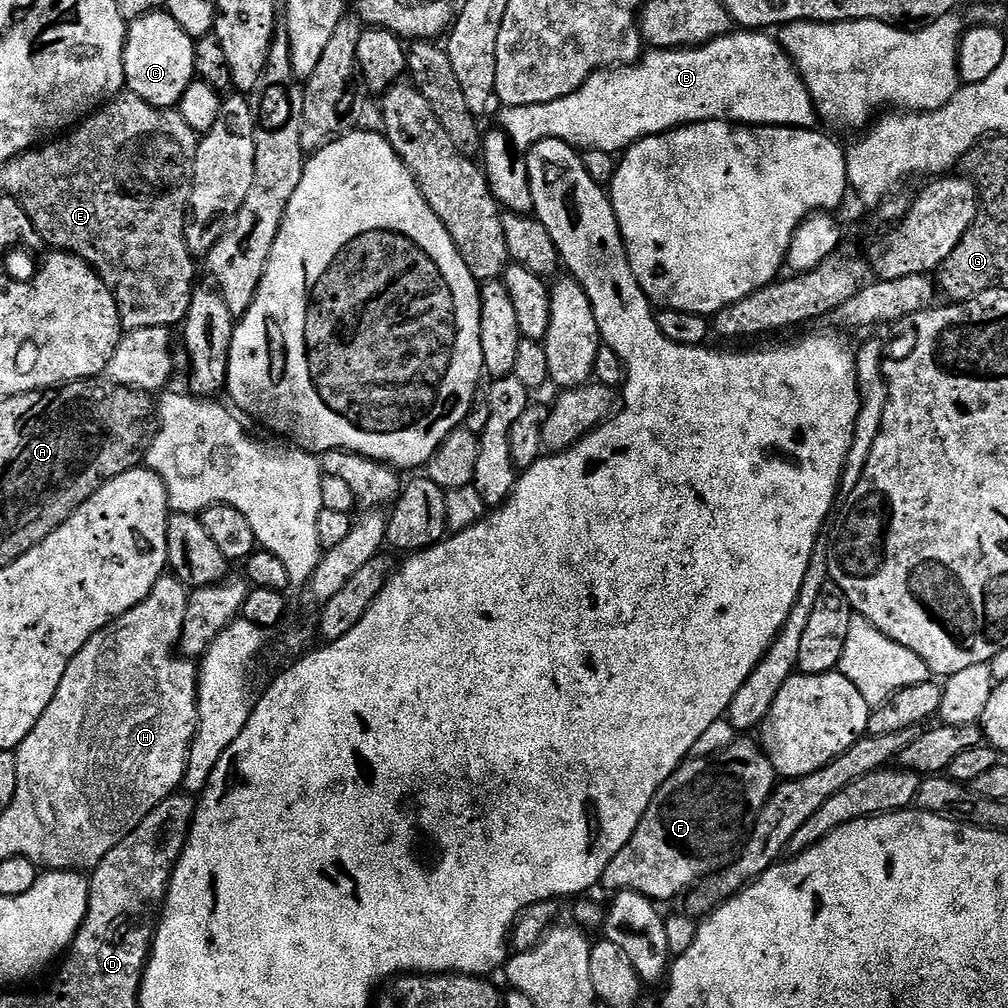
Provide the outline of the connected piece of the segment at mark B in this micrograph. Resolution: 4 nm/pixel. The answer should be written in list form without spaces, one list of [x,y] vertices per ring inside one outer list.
[[[733,30],[726,36],[719,36],[716,40],[710,40],[706,44],[698,44],[694,48],[657,48],[655,51],[658,54],[658,58],[652,58],[652,60],[660,60],[658,70],[652,70],[658,62],[652,62],[652,64],[646,62],[642,68],[638,66],[638,70],[630,70],[630,72],[627,72],[623,66],[595,72],[581,88],[574,90],[574,94],[566,94],[554,102],[531,104],[530,106],[514,106],[513,108],[501,107],[499,109],[501,111],[499,127],[508,135],[508,139],[512,141],[512,147],[517,150],[532,148],[540,140],[565,140],[567,144],[571,144],[577,150],[593,148],[594,150],[602,150],[603,152],[611,152],[613,154],[623,153],[625,148],[629,148],[631,144],[647,136],[657,136],[660,132],[671,132],[673,128],[679,128],[686,124],[696,124],[700,120],[726,120],[736,126],[815,129],[818,124],[816,108],[812,105],[812,99],[806,90],[800,71],[796,69],[792,64],[792,59],[784,52],[784,47],[780,45],[779,39],[772,37],[771,40],[768,36],[771,35],[764,30]]]

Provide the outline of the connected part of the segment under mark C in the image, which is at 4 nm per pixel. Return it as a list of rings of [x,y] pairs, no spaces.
[[[167,11],[147,12],[128,24],[128,41],[124,44],[124,82],[127,91],[150,102],[155,108],[175,109],[186,86],[197,79],[194,66],[196,40],[174,22]]]

